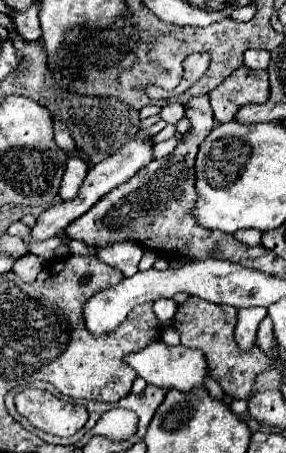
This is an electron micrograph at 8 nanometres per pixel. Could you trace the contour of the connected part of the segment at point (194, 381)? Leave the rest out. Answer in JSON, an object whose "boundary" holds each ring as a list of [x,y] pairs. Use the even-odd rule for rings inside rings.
{"boundary":[[[156,342],[156,344],[146,346],[140,352],[128,354],[126,362],[148,384],[162,386],[162,388],[176,388],[180,392],[192,392],[192,388],[204,386],[204,380],[208,376],[208,362],[206,362],[202,350],[192,350],[186,346],[168,346],[164,342]]]}

